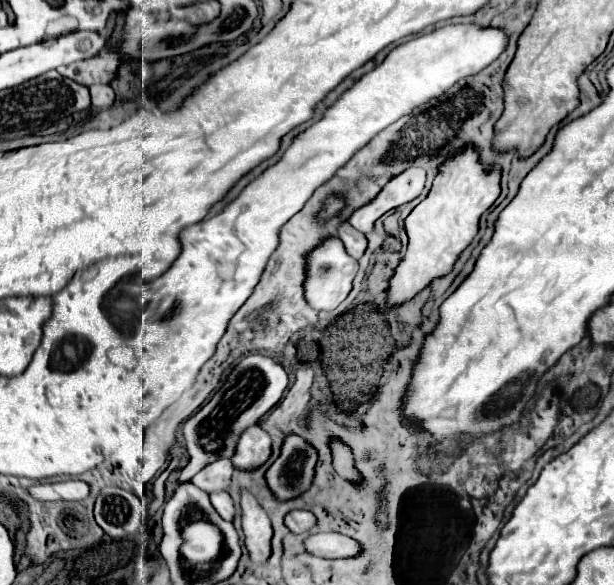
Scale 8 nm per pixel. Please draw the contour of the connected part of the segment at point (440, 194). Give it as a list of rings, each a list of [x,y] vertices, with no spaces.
[[[468,149],[466,153],[458,153],[448,159],[440,173],[434,179],[434,185],[426,199],[418,203],[412,213],[406,217],[406,233],[408,233],[408,247],[406,255],[396,267],[394,275],[388,281],[386,305],[400,307],[408,303],[414,295],[426,289],[434,279],[448,275],[462,255],[462,251],[472,243],[474,235],[478,233],[480,215],[498,199],[500,195],[500,171],[484,171],[478,153]]]

